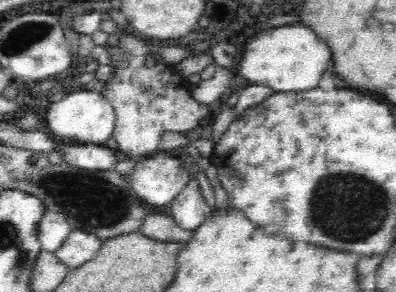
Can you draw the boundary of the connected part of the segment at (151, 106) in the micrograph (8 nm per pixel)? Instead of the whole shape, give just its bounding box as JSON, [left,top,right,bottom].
[100,32,211,159]

